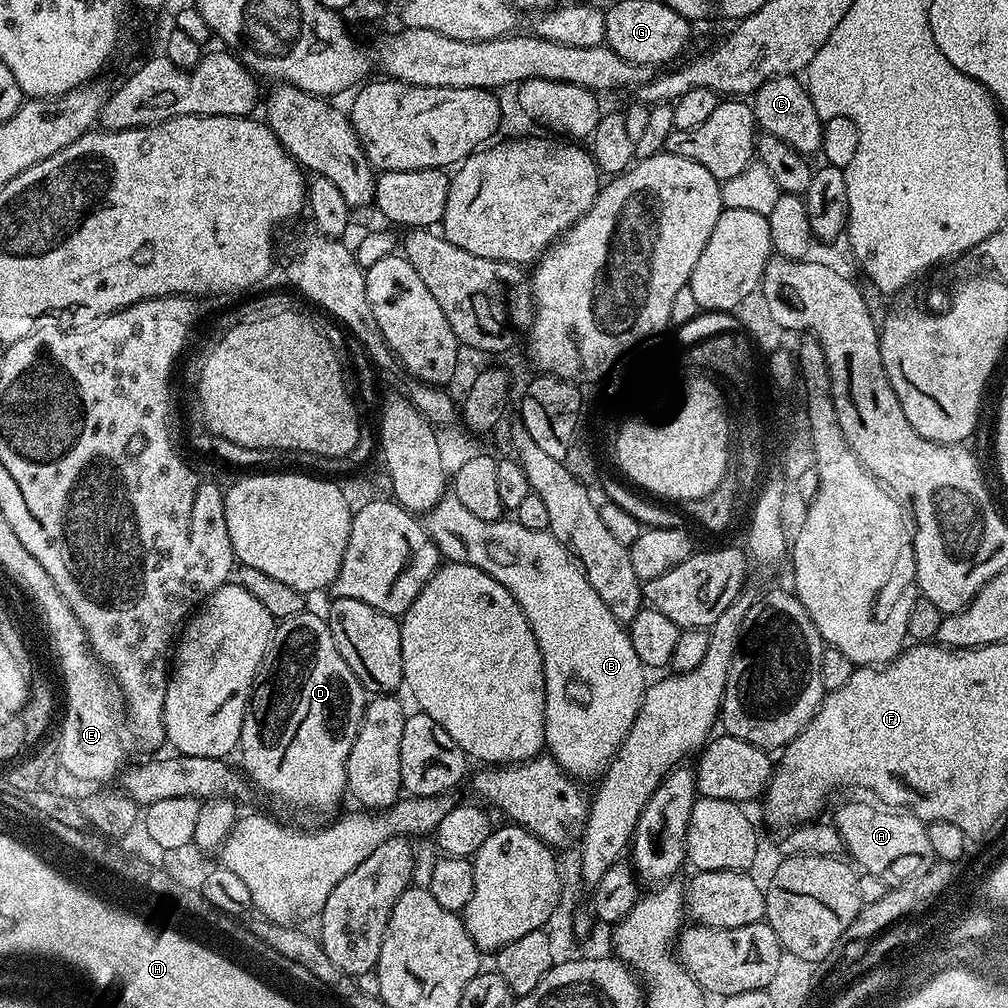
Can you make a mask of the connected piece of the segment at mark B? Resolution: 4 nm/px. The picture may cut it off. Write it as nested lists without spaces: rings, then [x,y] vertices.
[[[451,494],[444,495],[423,517],[422,523],[445,561],[472,564],[490,574],[490,578],[502,582],[502,586],[514,594],[530,622],[544,659],[544,742],[547,751],[569,776],[581,781],[591,776],[599,777],[622,746],[630,726],[634,726],[646,687],[646,669],[638,654],[634,654],[627,627],[606,610],[606,602],[598,598],[594,586],[585,578],[583,568],[551,532],[526,530],[526,526],[514,518],[494,522],[474,518],[474,514]]]

